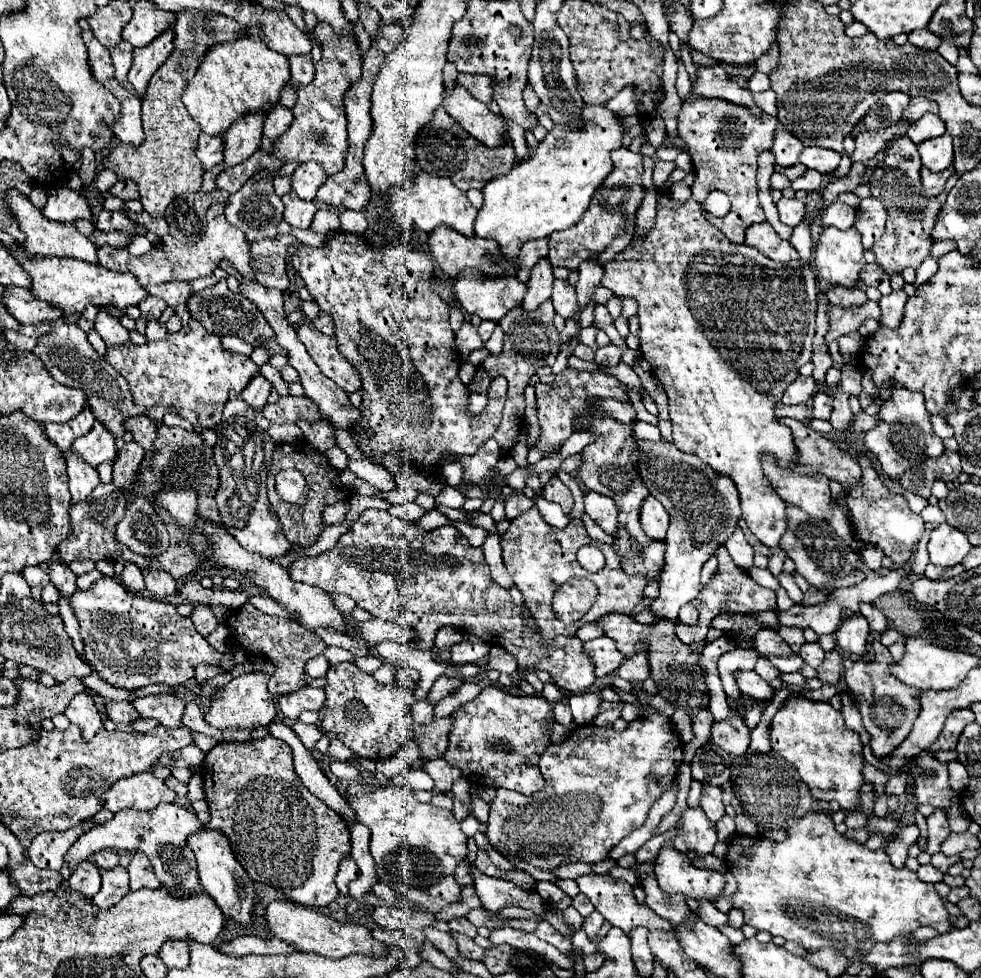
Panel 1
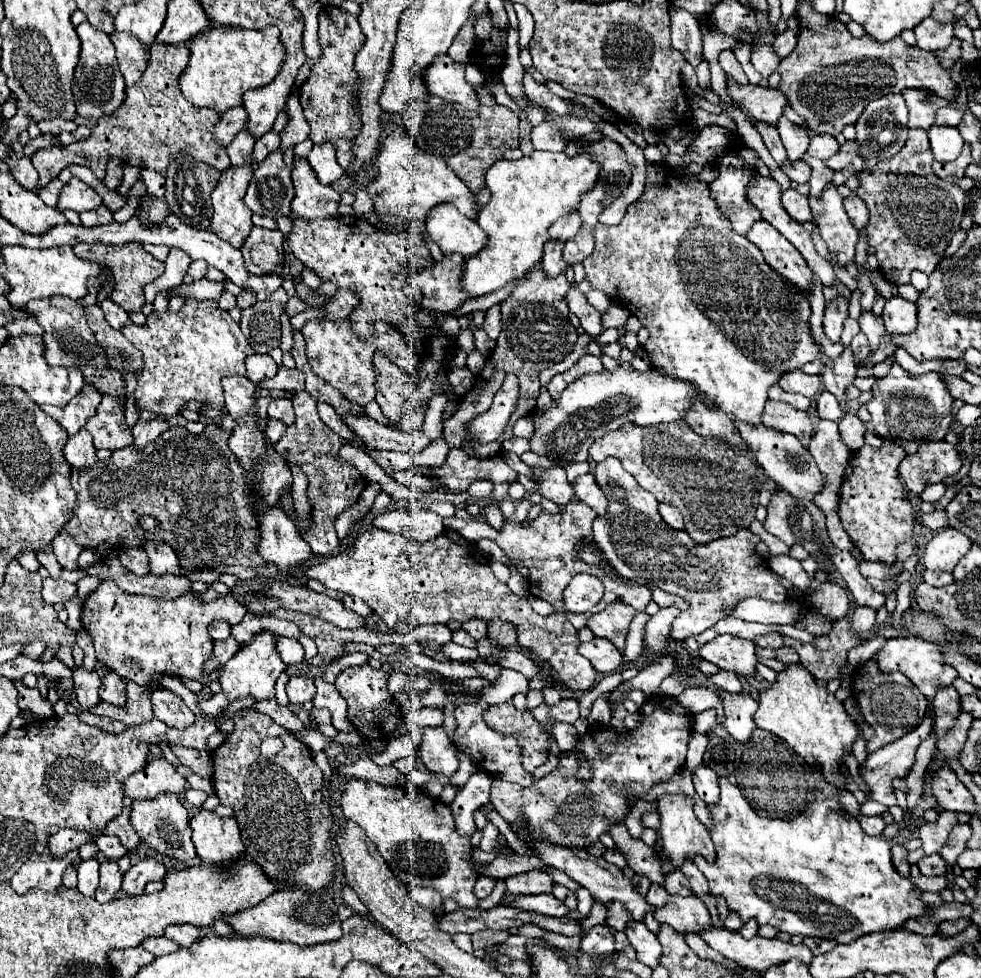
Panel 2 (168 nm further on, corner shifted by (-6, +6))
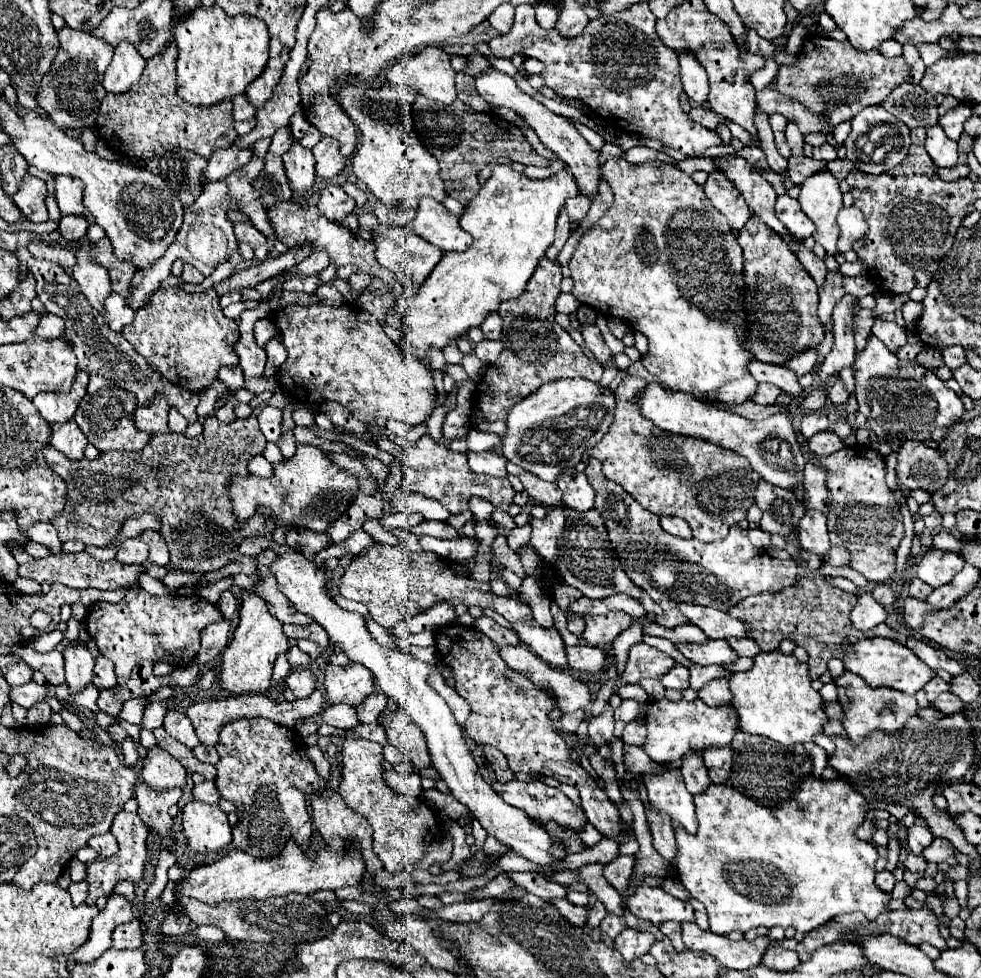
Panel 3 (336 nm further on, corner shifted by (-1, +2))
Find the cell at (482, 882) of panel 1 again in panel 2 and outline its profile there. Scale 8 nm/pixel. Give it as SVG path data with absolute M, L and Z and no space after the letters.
M553 894L519 896L513 900L511 906L519 910L531 910L537 914L545 914L545 916L555 916L555 918L565 918L569 914L569 908L561 900L557 900Z

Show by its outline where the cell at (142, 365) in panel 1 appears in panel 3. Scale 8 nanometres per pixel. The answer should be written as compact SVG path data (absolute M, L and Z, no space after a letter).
M160 288L150 306L140 308L132 324L122 328L122 336L146 358L154 372L188 392L204 392L218 380L222 366L238 364L234 352L234 344L240 340L238 324L222 314L218 294L212 288L200 294Z

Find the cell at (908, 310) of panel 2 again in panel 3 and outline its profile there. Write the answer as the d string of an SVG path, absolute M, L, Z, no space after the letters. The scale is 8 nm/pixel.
M876 320L872 326L872 334L882 340L892 352L896 352L900 346L906 344L906 330L898 326L896 322L886 322L886 320Z

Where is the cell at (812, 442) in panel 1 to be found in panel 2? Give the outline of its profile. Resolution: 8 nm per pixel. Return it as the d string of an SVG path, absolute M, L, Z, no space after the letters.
M769 400L763 410L763 422L765 422L765 426L779 428L783 432L791 432L793 436L797 436L803 442L803 446L807 446L811 440L813 426L811 426L807 412L801 412L789 404Z

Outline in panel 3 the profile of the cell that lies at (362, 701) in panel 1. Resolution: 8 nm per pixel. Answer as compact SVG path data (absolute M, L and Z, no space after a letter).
M326 664L326 698L332 704L344 702L350 706L362 704L362 700L374 692L374 674L370 674L368 668L362 664L352 666L332 666Z

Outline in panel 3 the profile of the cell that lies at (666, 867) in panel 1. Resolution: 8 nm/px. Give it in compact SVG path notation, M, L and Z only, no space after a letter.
M670 770L664 774L646 774L644 786L648 790L652 810L666 812L690 834L696 834L698 820L694 814L692 794L686 790L680 770Z

